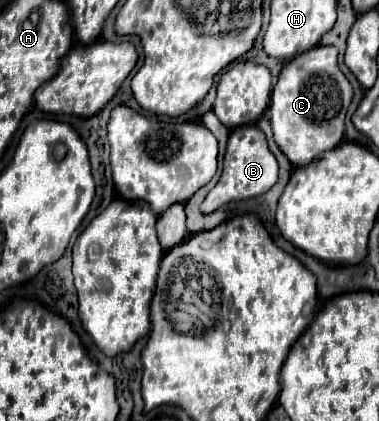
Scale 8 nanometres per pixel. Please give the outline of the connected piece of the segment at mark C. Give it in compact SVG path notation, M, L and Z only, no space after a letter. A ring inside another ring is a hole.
M315 46L289 60L273 88L269 120L281 152L293 166L307 166L321 152L341 144L345 136L345 116L353 98L353 88L337 66L335 46Z

